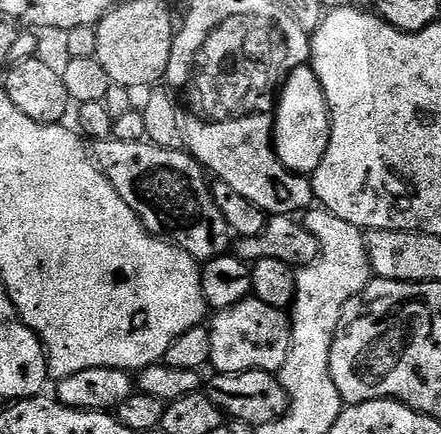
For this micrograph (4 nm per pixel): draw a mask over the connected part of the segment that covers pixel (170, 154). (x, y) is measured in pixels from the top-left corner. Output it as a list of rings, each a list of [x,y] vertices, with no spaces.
[[[111,137],[93,144],[92,158],[112,189],[120,193],[124,205],[136,213],[150,234],[174,244],[199,261],[215,259],[231,250],[232,232],[228,221],[224,221],[224,213],[220,213],[220,205],[216,205],[207,172],[193,155],[185,150],[157,147],[149,141],[137,143]]]

